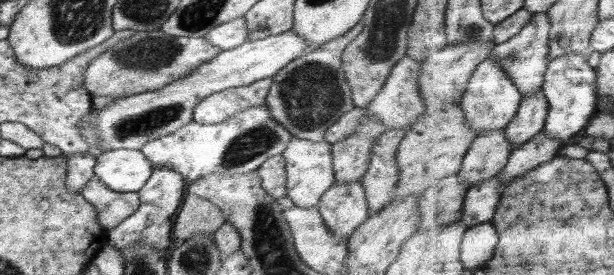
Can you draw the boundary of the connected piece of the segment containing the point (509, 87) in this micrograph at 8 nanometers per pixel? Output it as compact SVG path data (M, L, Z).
M489 58L474 72L469 89L463 98L463 109L474 132L478 135L490 134L493 130L502 130L517 117L525 96L514 79L505 71L499 58Z

